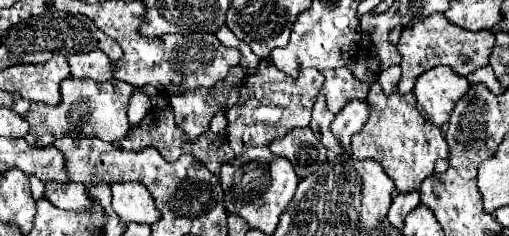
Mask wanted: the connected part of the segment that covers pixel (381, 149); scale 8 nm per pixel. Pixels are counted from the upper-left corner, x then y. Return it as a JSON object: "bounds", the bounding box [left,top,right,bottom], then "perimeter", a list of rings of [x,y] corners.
{"bounds":[351,83,449,191],"perimeter":[[[373,83],[367,95],[367,105],[369,119],[363,125],[361,133],[357,133],[351,141],[353,159],[375,159],[377,163],[381,163],[385,173],[395,181],[397,191],[419,189],[421,183],[433,173],[435,161],[449,155],[441,127],[431,125],[421,117],[413,91],[399,95],[397,89],[393,89],[391,95],[385,95],[381,85]]]}

